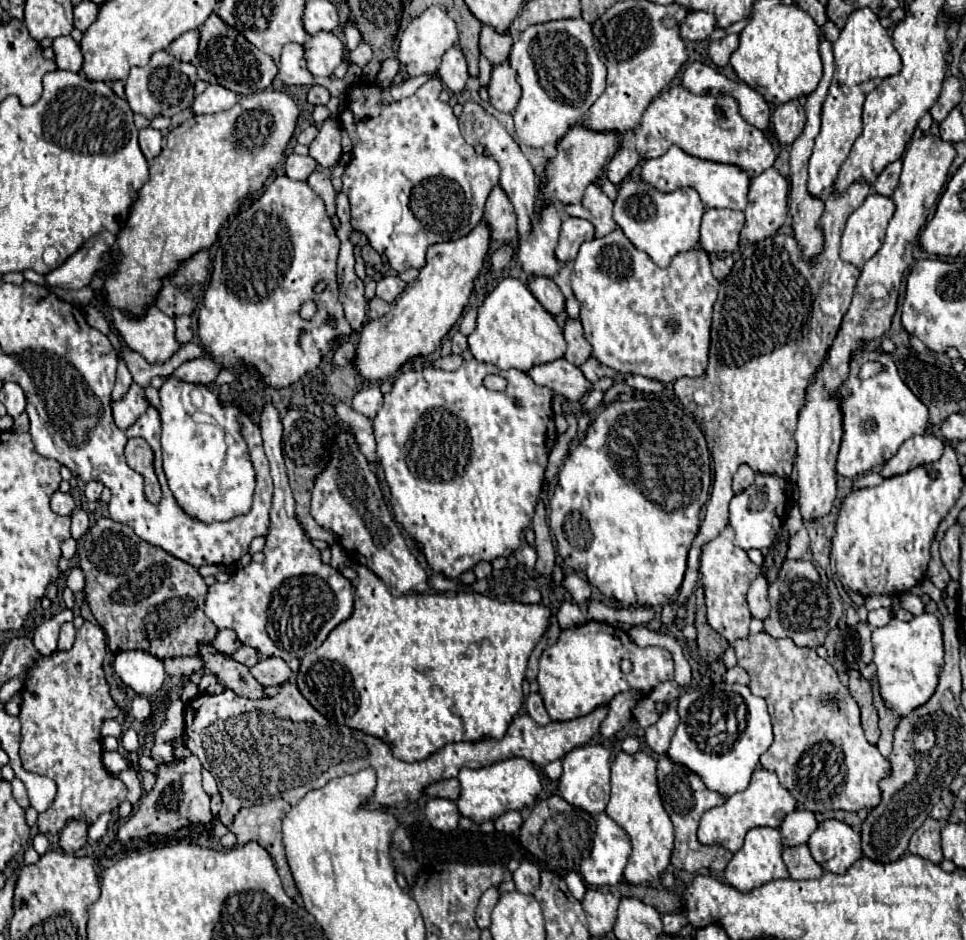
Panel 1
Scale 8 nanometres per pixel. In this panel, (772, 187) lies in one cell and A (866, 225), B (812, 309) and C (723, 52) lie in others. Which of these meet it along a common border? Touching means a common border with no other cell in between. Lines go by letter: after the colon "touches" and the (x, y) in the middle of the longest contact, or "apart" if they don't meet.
A: apart
B: touches (760, 240)
C: apart

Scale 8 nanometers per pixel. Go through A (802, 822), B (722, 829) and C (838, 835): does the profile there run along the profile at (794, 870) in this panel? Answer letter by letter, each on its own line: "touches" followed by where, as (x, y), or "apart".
A: touches (795, 845)
B: apart
C: touches (814, 858)

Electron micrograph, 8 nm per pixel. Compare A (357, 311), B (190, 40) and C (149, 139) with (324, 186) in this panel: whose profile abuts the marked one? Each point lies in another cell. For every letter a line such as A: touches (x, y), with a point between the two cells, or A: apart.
A: touches (335, 204)
B: apart
C: apart

